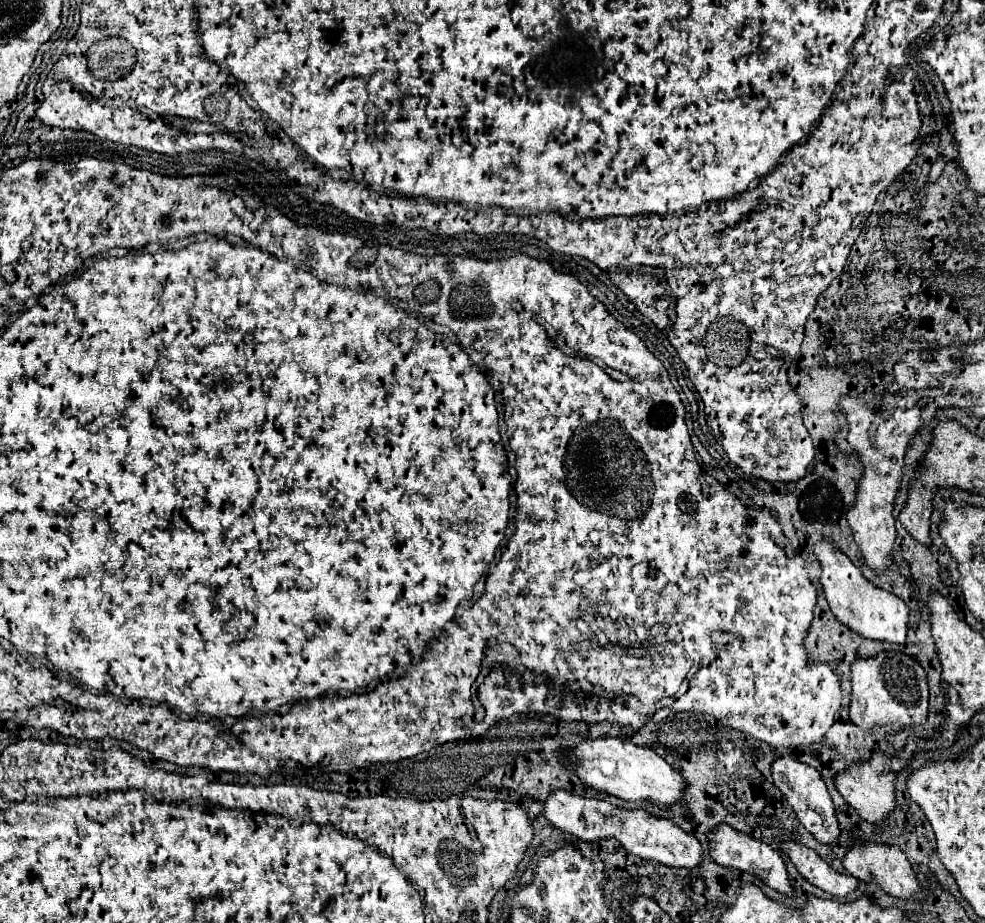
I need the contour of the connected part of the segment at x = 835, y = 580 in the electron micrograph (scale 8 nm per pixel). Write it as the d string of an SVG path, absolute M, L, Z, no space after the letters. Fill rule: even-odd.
M820 539L812 545L812 551L816 559L822 563L822 589L826 595L826 601L836 615L840 623L846 627L852 627L852 631L860 633L862 637L868 639L878 639L878 641L890 641L890 643L906 643L906 633L908 633L908 613L910 609L906 603L896 597L894 593L888 593L876 585L872 585L856 565L832 543L826 539Z

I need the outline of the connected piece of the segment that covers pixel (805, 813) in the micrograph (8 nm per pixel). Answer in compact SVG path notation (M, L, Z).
M782 755L782 757L778 757L772 763L772 777L774 777L774 785L784 793L784 797L792 805L792 809L794 809L796 817L800 819L800 823L818 841L822 841L822 843L834 843L836 837L840 835L840 829L838 829L838 821L836 821L832 799L830 799L830 795L826 791L824 781L820 779L820 773L816 771L816 767L800 763L792 755Z

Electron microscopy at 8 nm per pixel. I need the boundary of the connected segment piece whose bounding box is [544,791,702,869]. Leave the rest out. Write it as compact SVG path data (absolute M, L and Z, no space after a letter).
M552 791L544 801L544 817L550 825L558 827L564 833L574 835L582 841L598 841L604 837L612 837L620 841L628 853L638 855L642 859L658 861L670 867L686 867L692 869L702 859L702 849L696 837L684 833L674 821L654 817L646 809L622 809L608 801L586 799L572 795L568 791Z

